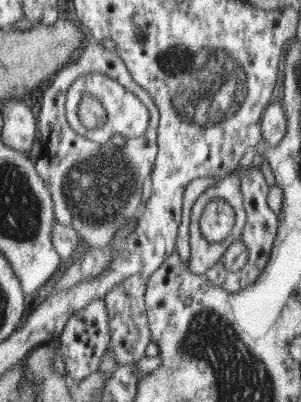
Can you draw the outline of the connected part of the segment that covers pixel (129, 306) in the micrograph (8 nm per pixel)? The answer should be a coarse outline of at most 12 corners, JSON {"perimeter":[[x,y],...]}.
{"perimeter":[[136,274],[103,298],[119,365],[151,342],[147,279]]}

